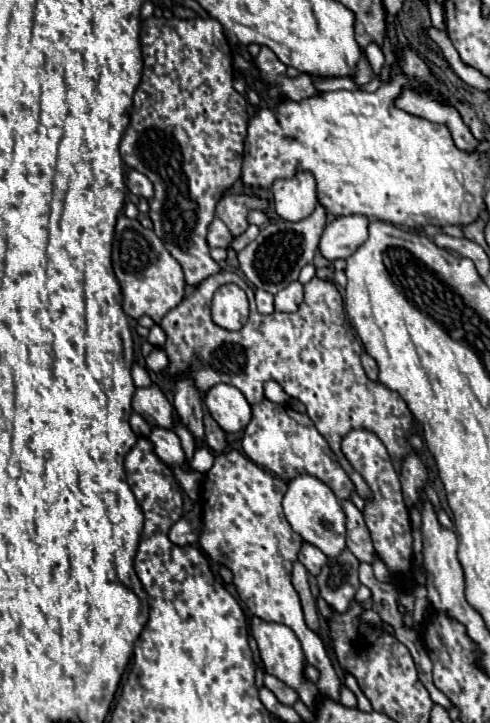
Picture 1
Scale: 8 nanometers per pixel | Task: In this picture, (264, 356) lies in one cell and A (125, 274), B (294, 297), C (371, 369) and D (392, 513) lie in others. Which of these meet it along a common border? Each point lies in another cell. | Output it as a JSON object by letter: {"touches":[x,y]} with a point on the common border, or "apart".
{"A":{"touches":[171,309]},"B":{"touches":[297,308]},"C":{"touches":[364,370]},"D":{"touches":[354,467]}}

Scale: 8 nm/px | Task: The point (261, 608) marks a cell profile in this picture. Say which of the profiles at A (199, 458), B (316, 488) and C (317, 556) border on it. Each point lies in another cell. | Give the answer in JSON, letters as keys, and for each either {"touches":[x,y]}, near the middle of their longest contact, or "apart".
{"A":{"touches":[211,464]},"B":{"touches":[285,515]},"C":{"touches":[299,550]}}

